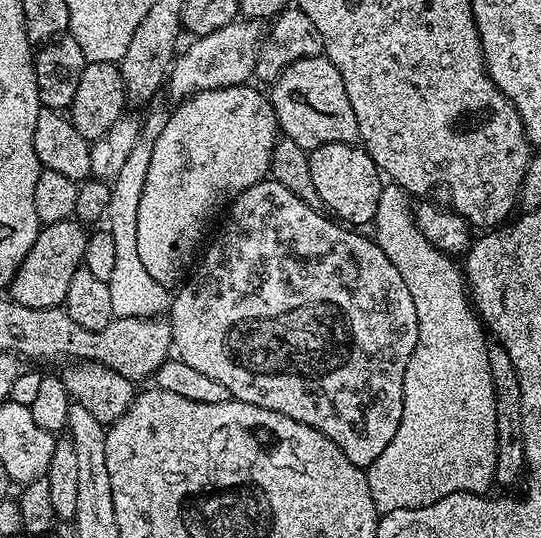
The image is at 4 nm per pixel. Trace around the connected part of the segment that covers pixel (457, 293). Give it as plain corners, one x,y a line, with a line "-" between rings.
393,183
383,184
380,191
380,203
376,207
376,215
372,222
373,240
388,255
390,262
400,271
400,279
408,286
408,292
412,294
412,303
416,303
416,319
418,320
418,338
416,339
416,351
412,351
412,359
408,359
408,367
404,371
404,411
400,415
400,427
396,427
396,435
392,435
392,443
384,447
373,463
366,469
368,479
368,491
372,491
372,503
378,508
379,514
400,511
401,509
415,509
416,507
428,507
440,499
444,499
453,493
473,493
482,495
486,488
494,485
494,472
496,471
496,395
492,391
492,371
488,371
488,333
484,328
469,296
464,288
464,277
453,265
451,258
442,253
418,230
412,212
412,201
406,190

